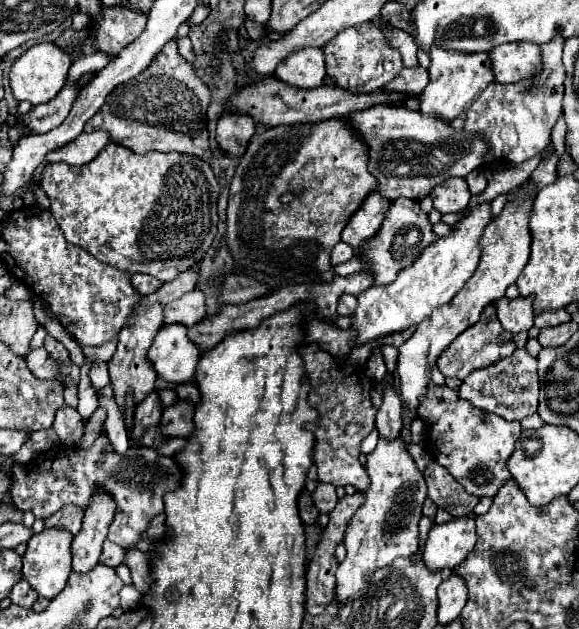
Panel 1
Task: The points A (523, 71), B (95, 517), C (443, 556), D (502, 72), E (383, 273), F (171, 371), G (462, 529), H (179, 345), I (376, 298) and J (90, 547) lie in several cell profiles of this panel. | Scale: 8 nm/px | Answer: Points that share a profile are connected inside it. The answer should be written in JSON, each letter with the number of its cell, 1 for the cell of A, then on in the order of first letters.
{"A":1,"B":2,"C":3,"D":1,"E":4,"F":5,"G":3,"H":5,"I":6,"J":2}

